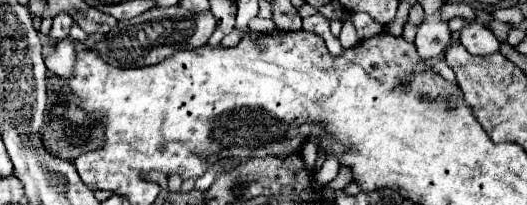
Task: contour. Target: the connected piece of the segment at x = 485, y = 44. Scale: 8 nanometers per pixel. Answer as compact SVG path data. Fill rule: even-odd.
M465 21L465 27L461 29L461 45L473 53L473 55L491 55L499 53L501 43L495 39L495 35L481 23Z

